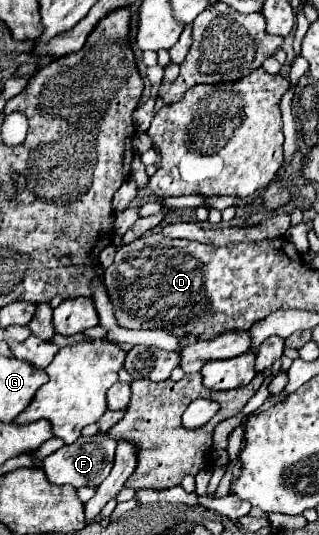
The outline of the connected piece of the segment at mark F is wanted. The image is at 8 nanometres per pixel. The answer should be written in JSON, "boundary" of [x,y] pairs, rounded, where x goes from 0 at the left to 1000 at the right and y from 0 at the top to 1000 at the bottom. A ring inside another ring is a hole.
{"boundary":[[[301,809],[288,817],[245,817],[238,828],[201,832],[176,847],[150,850],[138,858],[138,884],[169,907],[232,907],[232,910],[307,910],[345,884],[351,865],[357,865],[357,839],[364,839],[364,821],[339,817],[326,809]]]}

